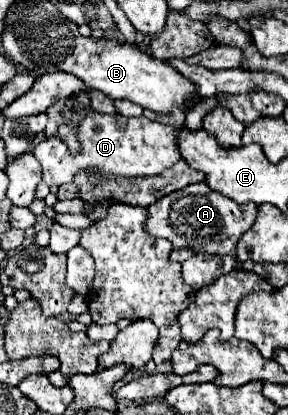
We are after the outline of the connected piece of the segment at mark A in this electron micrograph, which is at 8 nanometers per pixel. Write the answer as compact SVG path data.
M204 181L188 185L180 191L166 195L148 207L146 231L154 237L164 237L172 241L174 249L190 249L194 253L210 253L210 255L234 255L236 243L246 233L258 213L254 203L236 203L216 191L212 191Z

